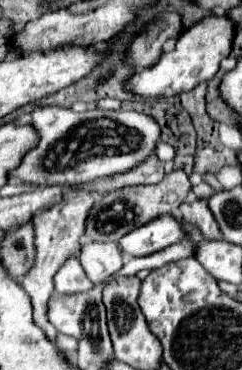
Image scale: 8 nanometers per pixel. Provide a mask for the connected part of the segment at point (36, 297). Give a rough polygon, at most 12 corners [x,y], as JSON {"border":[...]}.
{"border":[[93,192],[65,200],[33,218],[35,262],[21,288],[33,320],[55,342],[47,320],[53,276],[77,254]]}

